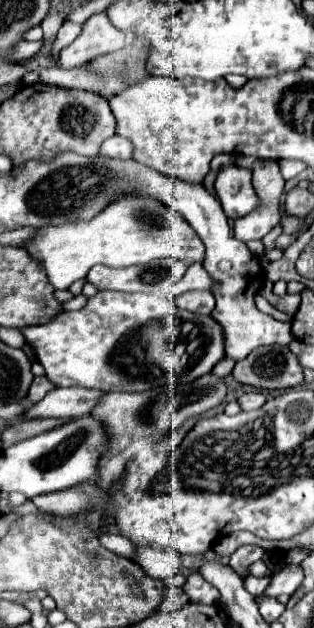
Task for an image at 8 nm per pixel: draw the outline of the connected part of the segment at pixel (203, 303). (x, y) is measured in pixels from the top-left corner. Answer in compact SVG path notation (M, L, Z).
M190 290L176 298L180 310L190 310L192 314L210 314L214 308L214 296L210 290Z

